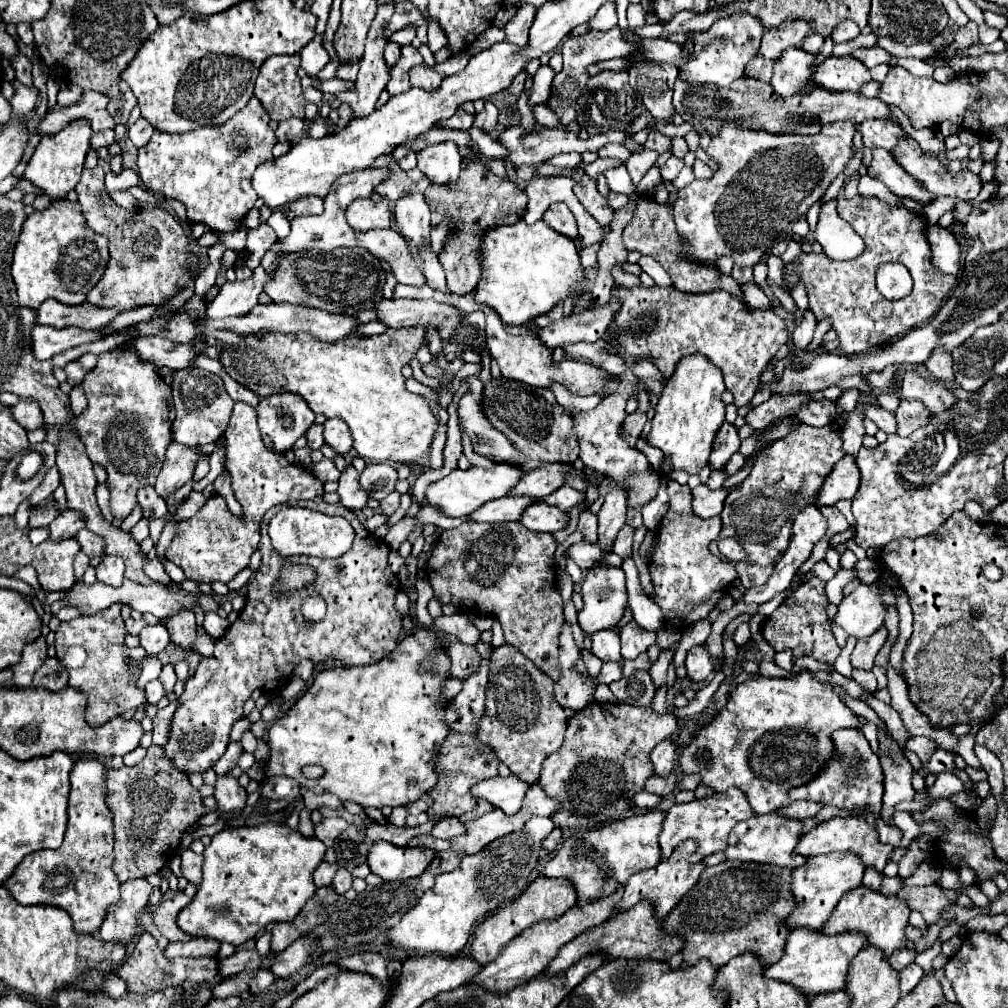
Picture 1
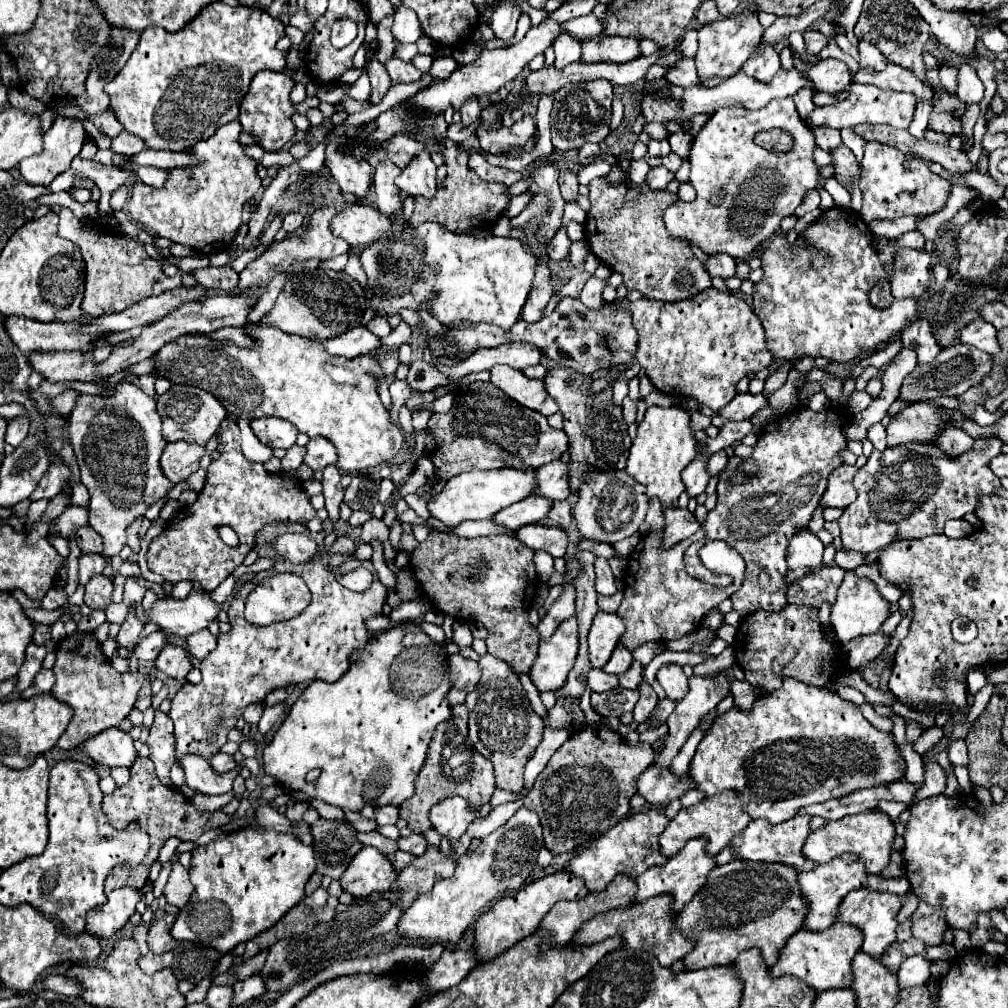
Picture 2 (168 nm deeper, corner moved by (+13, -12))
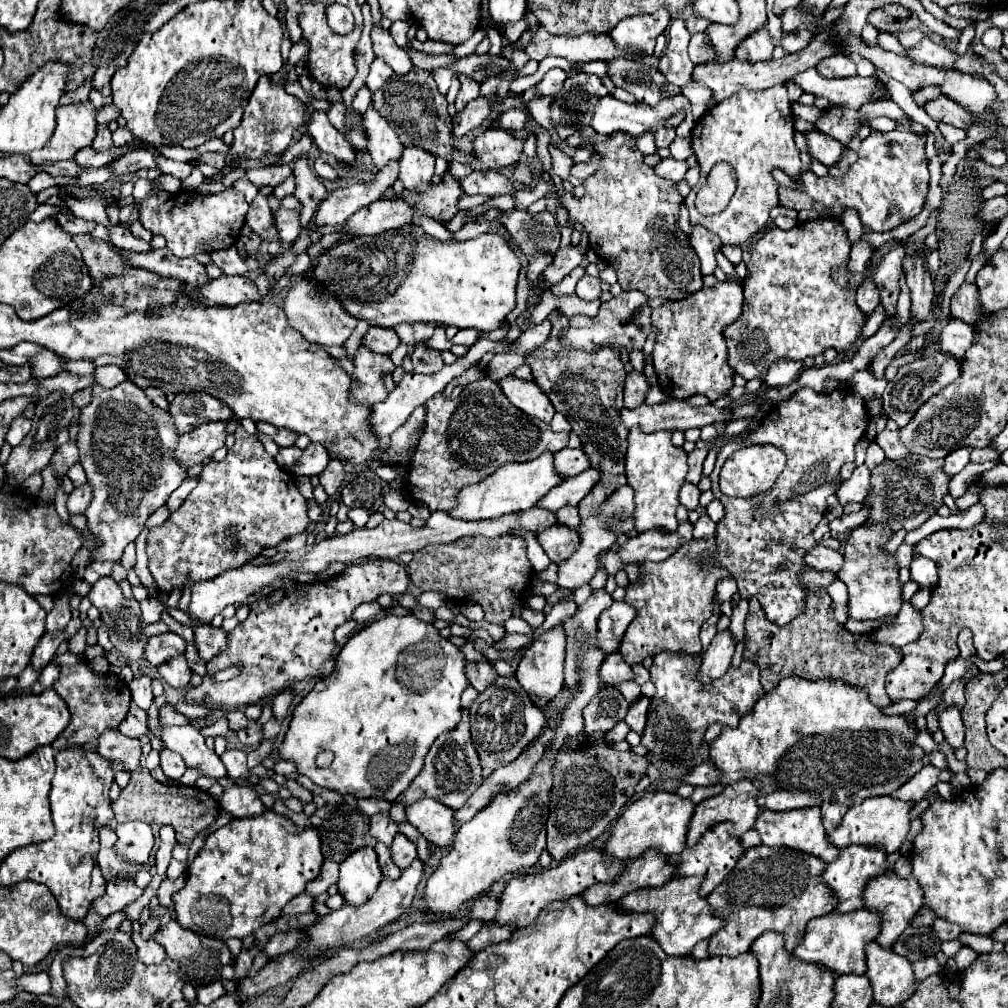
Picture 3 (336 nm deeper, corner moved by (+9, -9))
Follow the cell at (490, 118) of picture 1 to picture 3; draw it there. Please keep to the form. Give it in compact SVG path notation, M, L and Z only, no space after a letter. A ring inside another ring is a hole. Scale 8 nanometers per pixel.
M458 76L458 80L460 80L460 92L458 92L458 96L456 96L454 106L456 106L456 110L462 110L472 98L478 98L480 84L478 84L476 80L468 78L468 76Z

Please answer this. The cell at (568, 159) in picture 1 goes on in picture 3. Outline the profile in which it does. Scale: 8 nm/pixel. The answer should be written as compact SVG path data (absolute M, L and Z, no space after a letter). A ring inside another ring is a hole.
M462 194L462 196L458 198L458 212L470 210L470 208L474 208L474 206L480 206L480 204L484 204L486 200L488 200L486 196L468 196L468 194Z

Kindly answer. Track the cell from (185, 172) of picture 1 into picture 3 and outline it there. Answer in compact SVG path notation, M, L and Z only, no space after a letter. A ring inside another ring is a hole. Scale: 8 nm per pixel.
M234 188L214 196L202 196L198 192L184 192L168 198L158 204L156 196L150 196L140 206L140 222L152 234L160 234L166 238L168 248L176 258L190 258L198 252L214 252L222 248L230 248L240 238L240 228L244 226L244 218L248 212L248 202L244 194Z

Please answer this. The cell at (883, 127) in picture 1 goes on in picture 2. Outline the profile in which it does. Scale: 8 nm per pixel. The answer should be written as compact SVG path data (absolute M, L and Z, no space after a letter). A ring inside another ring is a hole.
M842 129L842 143L848 147L848 149L852 149L852 153L860 159L862 155L864 155L864 145L868 143L864 137L860 137L860 135L856 135L852 129Z

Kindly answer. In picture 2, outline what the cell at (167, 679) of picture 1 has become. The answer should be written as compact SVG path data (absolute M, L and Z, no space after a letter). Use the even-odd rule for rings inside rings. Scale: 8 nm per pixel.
M76 633L74 637L64 637L58 643L56 649L56 665L54 665L56 683L52 687L52 695L64 703L68 703L74 709L74 717L68 723L64 735L58 741L58 747L62 749L74 749L82 745L88 737L118 727L118 723L128 717L128 713L134 707L136 695L140 687L148 681L152 683L150 675L142 673L118 673L110 659L102 653L100 641L94 637L94 633Z

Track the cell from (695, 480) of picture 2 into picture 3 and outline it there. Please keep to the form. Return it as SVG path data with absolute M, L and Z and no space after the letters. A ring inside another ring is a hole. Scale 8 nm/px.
M686 482L686 484L680 488L678 502L680 502L686 510L696 510L696 508L698 508L698 496L700 496L698 486L692 486L692 484Z

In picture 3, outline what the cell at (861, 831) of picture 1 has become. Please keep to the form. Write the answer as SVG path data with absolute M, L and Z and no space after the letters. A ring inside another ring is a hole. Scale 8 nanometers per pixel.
M878 796L878 798L868 798L860 806L848 808L842 826L838 826L834 832L828 834L828 840L838 846L846 848L850 844L862 844L862 846L882 846L886 848L886 854L896 852L902 842L906 840L906 834L910 830L910 810L914 808L916 802L908 800L898 800L892 796Z

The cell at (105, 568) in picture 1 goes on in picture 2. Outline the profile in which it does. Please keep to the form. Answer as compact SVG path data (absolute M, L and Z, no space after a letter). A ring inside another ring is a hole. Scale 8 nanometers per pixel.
M96 575L86 585L84 603L92 609L106 609L110 605L110 595L112 595L112 579L106 575Z

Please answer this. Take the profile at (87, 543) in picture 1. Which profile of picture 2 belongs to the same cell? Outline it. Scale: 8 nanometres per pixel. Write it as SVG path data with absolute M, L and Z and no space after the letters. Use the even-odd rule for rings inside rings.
M82 553L80 559L78 559L78 565L80 565L80 583L86 585L90 581L90 577L102 573L104 557L94 555L94 553Z

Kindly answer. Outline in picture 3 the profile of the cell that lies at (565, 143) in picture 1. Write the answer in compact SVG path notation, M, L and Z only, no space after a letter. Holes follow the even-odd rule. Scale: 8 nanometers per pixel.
M488 170L488 172L472 172L464 180L460 180L460 188L466 194L496 196L496 194L510 194L514 190L514 184L506 176Z

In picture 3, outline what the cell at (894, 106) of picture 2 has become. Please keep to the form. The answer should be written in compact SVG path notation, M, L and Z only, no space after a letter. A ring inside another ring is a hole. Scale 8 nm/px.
M798 102L792 106L792 112L794 112L794 116L800 116L800 118L804 118L808 122L816 122L822 116L820 108L816 108L816 106L802 106Z

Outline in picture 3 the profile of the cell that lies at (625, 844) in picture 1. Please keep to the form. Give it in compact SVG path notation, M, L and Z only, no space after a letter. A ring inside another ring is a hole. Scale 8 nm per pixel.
M646 792L642 798L630 802L624 814L618 818L614 832L606 842L606 852L614 858L638 858L648 848L662 848L666 856L680 854L686 848L686 830L690 826L690 818L694 814L696 804L692 800L680 798L674 792Z

